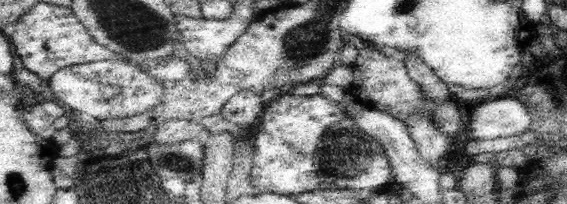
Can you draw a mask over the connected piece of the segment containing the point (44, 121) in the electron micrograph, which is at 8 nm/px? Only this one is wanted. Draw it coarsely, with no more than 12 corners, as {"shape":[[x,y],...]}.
{"shape":[[46,101],[26,109],[24,117],[36,135],[49,140],[65,105]]}

